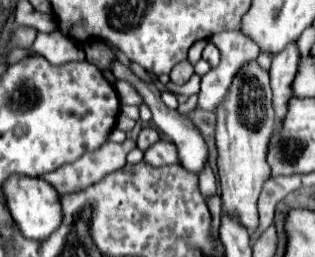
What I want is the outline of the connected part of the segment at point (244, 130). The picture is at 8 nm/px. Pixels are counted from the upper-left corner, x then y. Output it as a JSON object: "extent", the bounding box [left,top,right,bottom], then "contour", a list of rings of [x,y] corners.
{"extent":[216,62,272,234],"contour":[[[250,62],[242,74],[236,74],[230,86],[228,102],[216,116],[216,146],[218,174],[222,186],[222,214],[234,216],[250,234],[258,228],[258,196],[264,182],[270,178],[266,162],[272,138],[272,90],[270,80],[256,62]]]}

